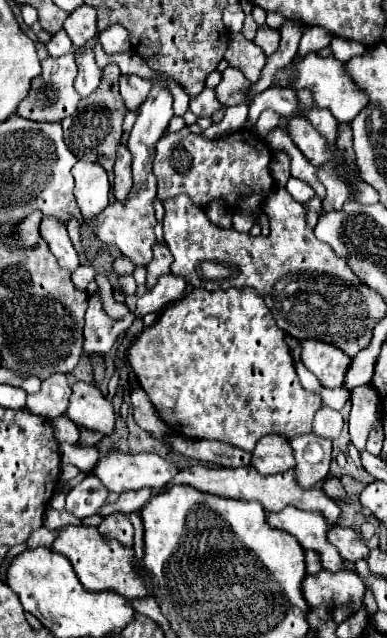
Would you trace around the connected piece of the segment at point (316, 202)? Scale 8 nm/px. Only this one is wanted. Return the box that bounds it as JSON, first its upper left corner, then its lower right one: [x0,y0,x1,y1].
[304,197,322,227]

